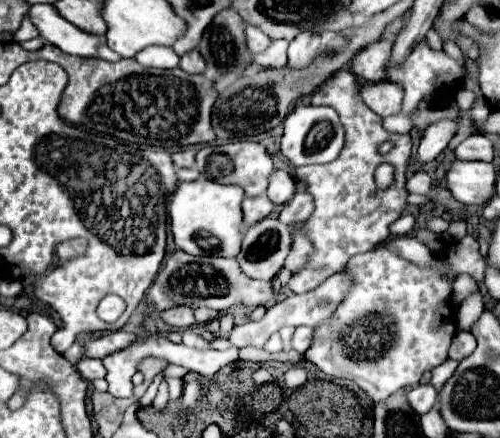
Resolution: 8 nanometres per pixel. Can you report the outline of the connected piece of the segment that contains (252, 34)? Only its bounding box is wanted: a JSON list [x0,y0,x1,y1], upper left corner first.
[245,25,271,53]

